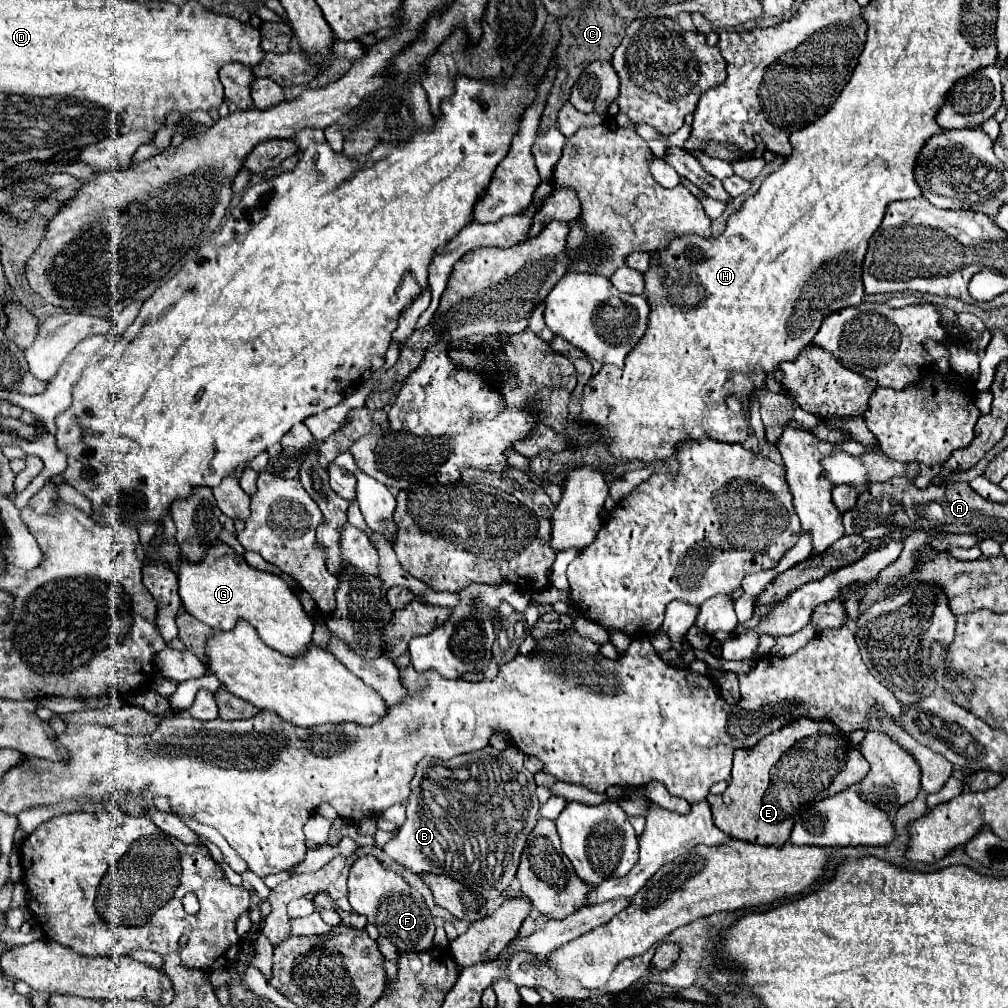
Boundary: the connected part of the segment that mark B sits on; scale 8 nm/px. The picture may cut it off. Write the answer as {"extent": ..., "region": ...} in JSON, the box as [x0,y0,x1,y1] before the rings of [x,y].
{"extent":[382,747,540,899],"region":[[[486,747],[482,751],[466,753],[450,761],[424,759],[416,767],[416,777],[410,783],[412,795],[408,799],[408,819],[400,827],[398,835],[382,849],[394,861],[418,875],[444,873],[454,881],[464,883],[468,889],[482,893],[482,897],[486,899],[498,897],[504,889],[510,887],[526,839],[540,819],[540,803],[536,797],[534,775],[522,765],[522,759],[524,753],[520,753],[516,747],[506,747],[504,751]]]}

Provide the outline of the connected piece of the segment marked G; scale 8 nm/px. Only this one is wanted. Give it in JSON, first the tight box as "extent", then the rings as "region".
{"extent":[178,541,314,657],"region":[[[220,541],[198,563],[180,557],[178,585],[184,609],[212,629],[230,631],[238,619],[246,619],[268,647],[292,657],[304,653],[312,643],[314,623],[292,589],[278,575],[250,567],[242,555]]]}

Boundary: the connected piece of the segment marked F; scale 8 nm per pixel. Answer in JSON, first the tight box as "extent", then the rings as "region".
{"extent":[348,855,434,949],"region":[[[372,855],[358,857],[350,867],[348,901],[352,909],[372,923],[382,937],[392,941],[398,949],[430,949],[434,937],[434,921],[424,897],[410,887],[404,877],[382,865]]]}

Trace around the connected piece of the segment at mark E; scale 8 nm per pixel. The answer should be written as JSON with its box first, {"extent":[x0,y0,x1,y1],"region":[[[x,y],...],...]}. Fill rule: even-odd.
{"extent":[710,717,870,847],"region":[[[800,717],[778,731],[762,737],[754,747],[750,749],[736,749],[734,753],[734,767],[732,767],[732,783],[728,789],[718,795],[710,797],[712,813],[716,827],[724,833],[732,835],[734,839],[742,839],[748,843],[760,843],[760,845],[774,845],[782,847],[786,839],[790,837],[790,829],[796,819],[792,819],[802,807],[806,807],[810,801],[820,801],[832,793],[840,793],[848,789],[850,785],[860,783],[866,773],[870,771],[868,761],[860,753],[860,747],[850,747],[848,735],[844,735],[840,729],[836,729],[830,721],[814,721],[808,717]]]}

